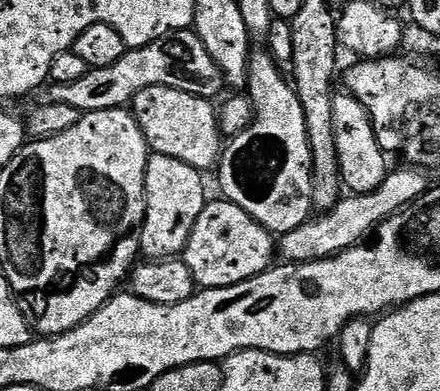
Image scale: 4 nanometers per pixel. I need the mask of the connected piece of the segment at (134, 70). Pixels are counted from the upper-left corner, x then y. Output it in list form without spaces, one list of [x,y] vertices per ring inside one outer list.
[[[179,29],[170,37],[162,37],[145,47],[128,48],[117,63],[100,69],[88,69],[81,79],[73,83],[52,84],[49,97],[51,101],[73,107],[82,115],[130,106],[137,91],[145,91],[145,87],[173,87],[189,95],[215,99],[225,89],[225,82],[217,63],[213,63],[213,55],[205,51],[205,43],[201,43],[199,36],[191,29]]]

